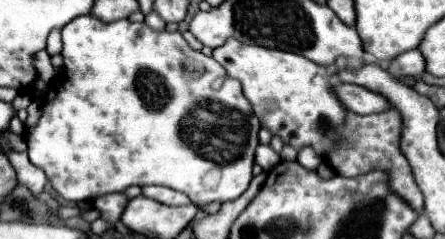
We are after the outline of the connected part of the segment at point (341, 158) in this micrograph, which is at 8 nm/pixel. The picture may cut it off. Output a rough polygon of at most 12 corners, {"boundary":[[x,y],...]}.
{"boundary":[[349,112],[329,166],[343,176],[389,170],[391,188],[423,212],[399,150],[403,120]]}

